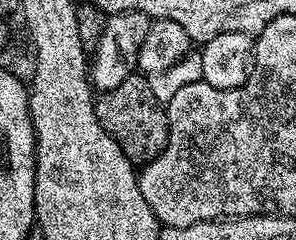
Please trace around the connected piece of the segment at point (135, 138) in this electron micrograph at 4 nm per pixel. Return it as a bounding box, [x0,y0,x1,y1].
[96,73,167,164]

